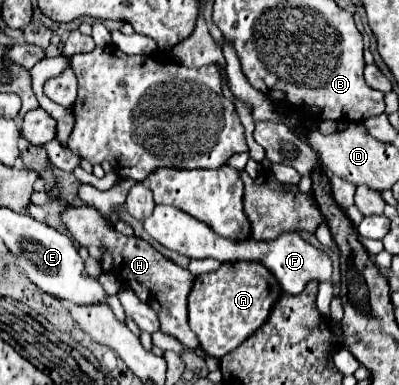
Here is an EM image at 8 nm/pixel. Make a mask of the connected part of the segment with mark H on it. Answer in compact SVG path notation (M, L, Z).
M68 207L62 213L62 221L70 229L72 237L82 247L86 247L88 253L92 257L96 257L98 261L100 261L100 253L104 249L110 251L112 257L114 257L112 273L118 275L124 285L132 287L134 293L144 303L150 303L150 305L158 303L158 317L160 317L160 325L162 325L164 333L174 335L188 349L196 349L198 347L198 339L188 327L188 307L186 307L186 303L188 303L190 287L194 283L194 277L192 277L192 273L188 269L182 269L176 263L168 261L148 241L144 241L140 237L126 237L126 235L118 233L112 225L108 225L104 221L104 217L96 209L90 209L90 207Z

